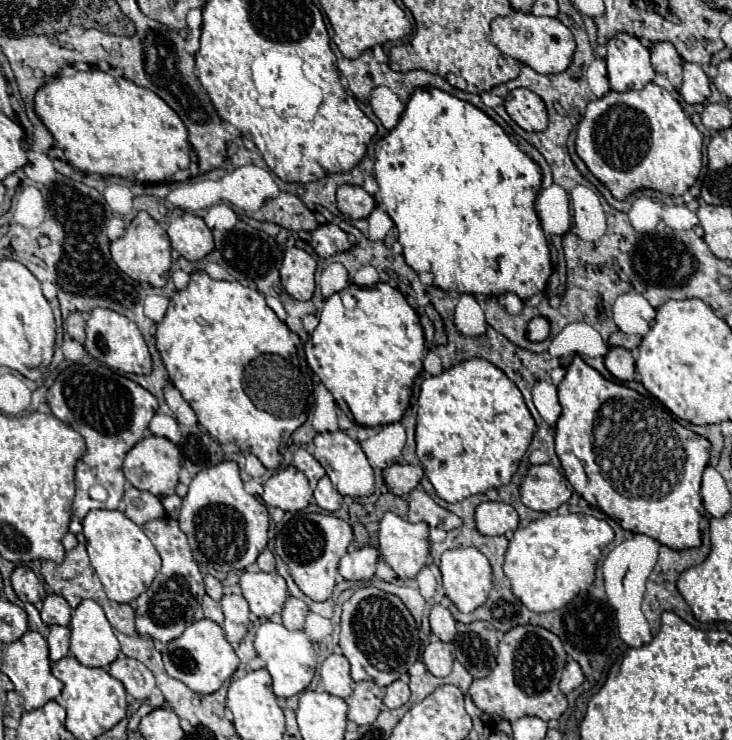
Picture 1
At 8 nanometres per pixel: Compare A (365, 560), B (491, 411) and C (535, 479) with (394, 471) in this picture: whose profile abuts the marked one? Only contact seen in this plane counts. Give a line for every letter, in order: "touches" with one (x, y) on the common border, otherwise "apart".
A: apart
B: touches (422, 468)
C: apart

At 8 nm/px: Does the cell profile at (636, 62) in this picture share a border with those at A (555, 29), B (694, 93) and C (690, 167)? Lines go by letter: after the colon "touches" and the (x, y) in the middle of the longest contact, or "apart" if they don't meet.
A: apart
B: apart
C: touches (632, 89)

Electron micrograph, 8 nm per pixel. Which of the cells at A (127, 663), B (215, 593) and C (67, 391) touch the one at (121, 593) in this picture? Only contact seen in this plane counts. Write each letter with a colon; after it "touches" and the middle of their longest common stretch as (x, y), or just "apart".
A: apart
B: apart
C: touches (98, 509)

